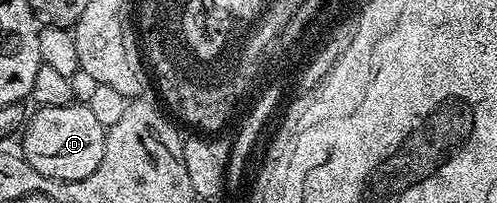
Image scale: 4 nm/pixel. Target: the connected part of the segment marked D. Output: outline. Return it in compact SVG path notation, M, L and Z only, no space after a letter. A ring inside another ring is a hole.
M77 101L63 107L38 107L29 116L22 135L21 154L44 177L56 177L64 181L80 181L100 165L106 152L107 128L96 121L92 109Z

